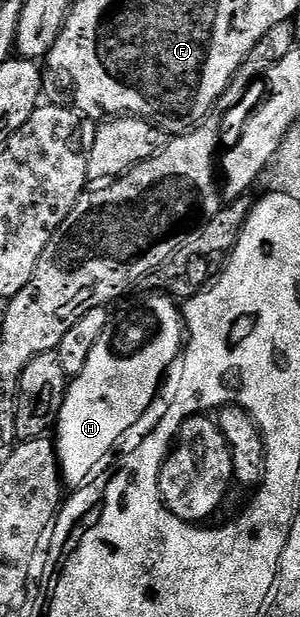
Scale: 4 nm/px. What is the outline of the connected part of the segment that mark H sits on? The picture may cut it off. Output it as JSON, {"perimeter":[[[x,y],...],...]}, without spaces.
{"perimeter":[[[165,325],[165,329],[157,329],[153,345],[149,345],[149,349],[141,353],[141,357],[133,357],[133,361],[117,361],[112,340],[103,339],[95,343],[91,356],[87,358],[87,367],[83,367],[80,375],[70,380],[69,389],[65,392],[65,402],[55,426],[57,462],[61,464],[61,480],[66,486],[80,487],[98,472],[97,467],[105,457],[108,458],[112,454],[117,437],[124,433],[133,421],[136,421],[137,415],[148,404],[161,369],[169,364],[174,350],[181,347],[182,345],[177,341],[177,329],[173,329],[173,325]]]}

